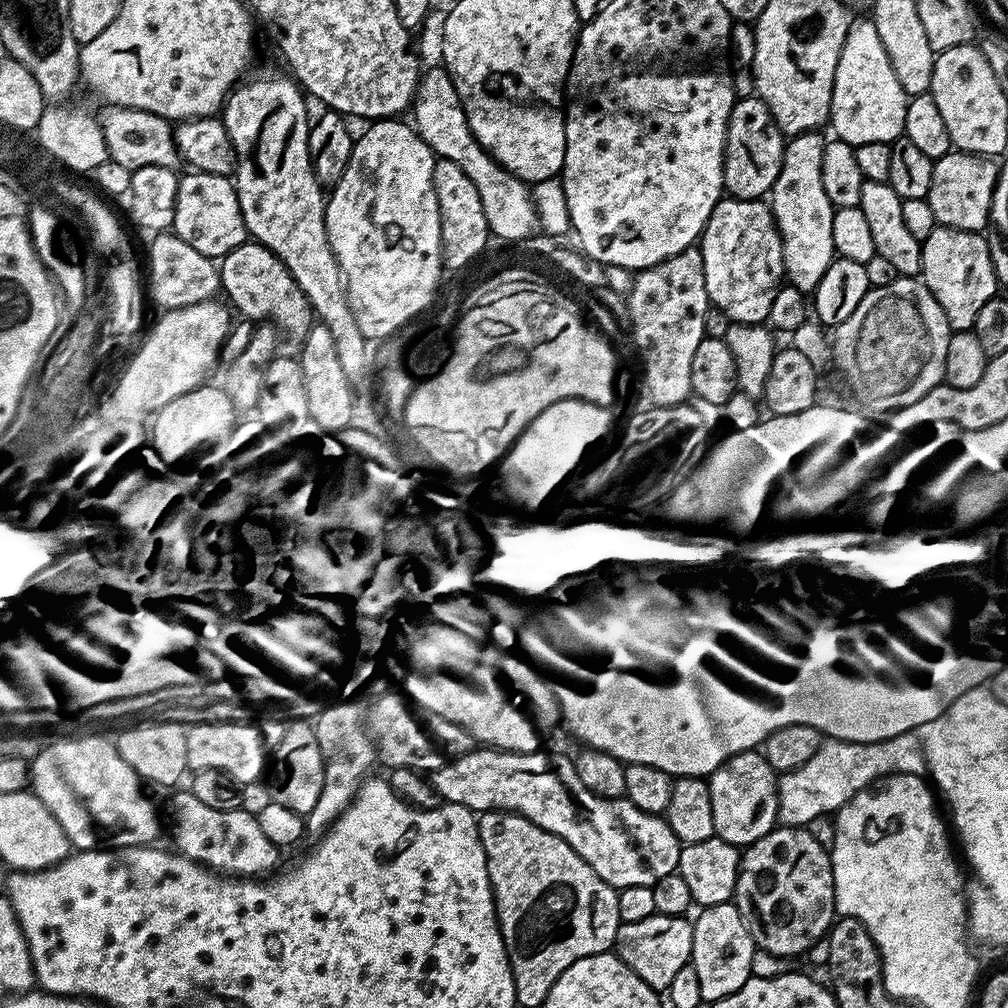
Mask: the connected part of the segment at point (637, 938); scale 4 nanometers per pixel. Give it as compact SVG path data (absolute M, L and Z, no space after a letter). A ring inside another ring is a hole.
M687 915L642 918L642 922L621 924L616 934L615 955L642 982L657 990L666 990L674 982L678 970L689 964L692 958L692 920Z

